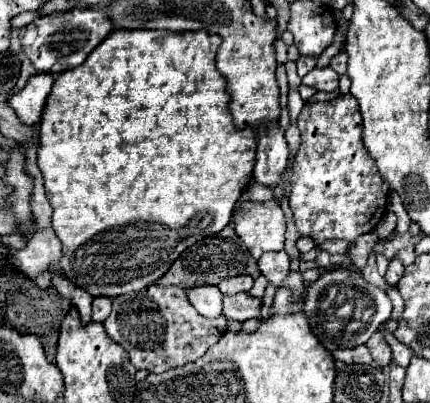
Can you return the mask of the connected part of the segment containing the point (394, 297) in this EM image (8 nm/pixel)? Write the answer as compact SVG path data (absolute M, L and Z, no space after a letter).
M390 287L387 291L387 294L393 305L393 310L390 319L398 320L404 310L404 301L396 287Z

